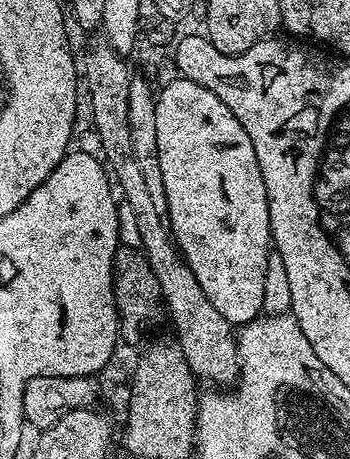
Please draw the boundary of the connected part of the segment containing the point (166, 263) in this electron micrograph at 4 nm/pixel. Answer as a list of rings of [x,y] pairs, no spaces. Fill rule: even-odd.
[[[150,217],[146,222],[139,223],[141,250],[147,256],[147,263],[157,277],[157,285],[162,302],[165,304],[165,311],[171,314],[171,323],[175,326],[174,338],[178,342],[192,375],[200,384],[212,383],[215,386],[212,388],[215,389],[230,388],[239,377],[241,347],[238,342],[235,344],[235,339],[231,335],[217,341],[216,336],[219,333],[232,331],[232,324],[228,323],[225,317],[221,317],[221,313],[213,309],[209,297],[205,297],[201,285],[197,285],[197,277],[193,277],[193,269],[189,269],[189,265],[179,254],[178,247],[167,247],[167,242],[173,236],[163,235],[163,227],[159,227],[159,218]]]

